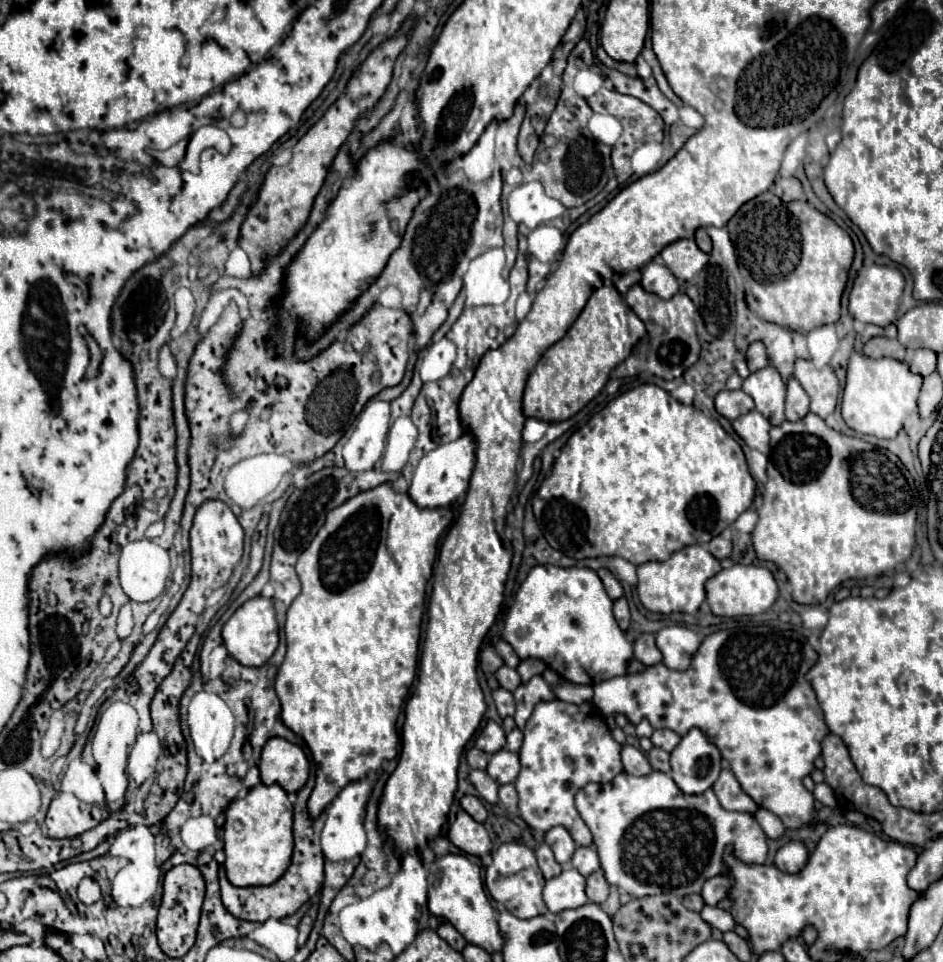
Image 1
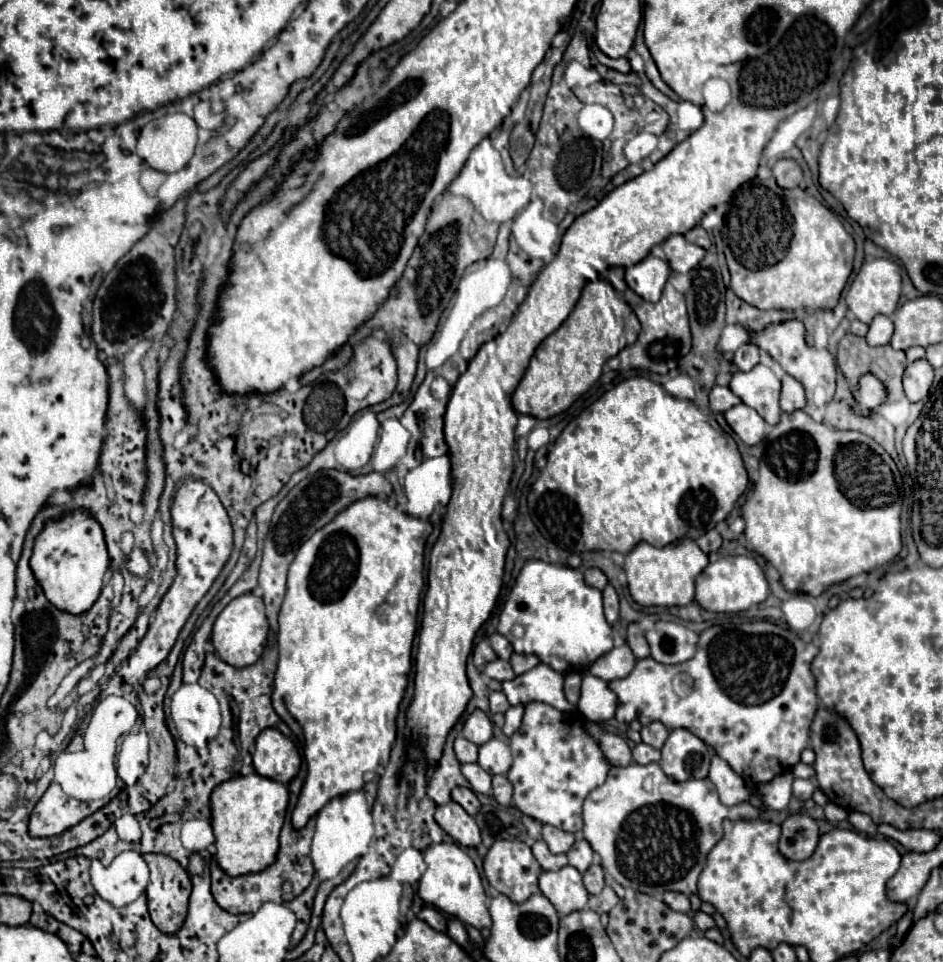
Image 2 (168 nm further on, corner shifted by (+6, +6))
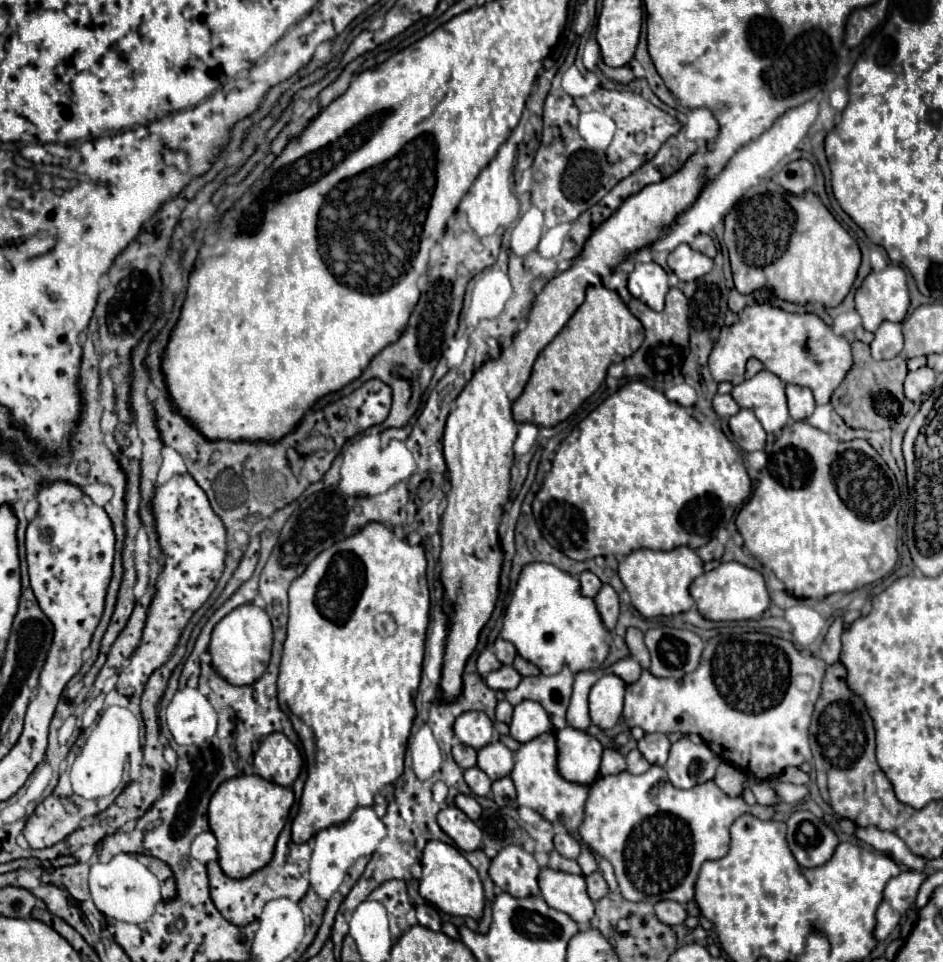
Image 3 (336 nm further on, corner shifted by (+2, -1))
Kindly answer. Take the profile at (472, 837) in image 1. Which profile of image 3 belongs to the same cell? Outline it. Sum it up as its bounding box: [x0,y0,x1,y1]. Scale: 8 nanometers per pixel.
[437,806,481,852]

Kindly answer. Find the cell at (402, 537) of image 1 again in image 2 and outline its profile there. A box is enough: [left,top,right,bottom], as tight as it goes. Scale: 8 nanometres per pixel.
[273,497,431,829]

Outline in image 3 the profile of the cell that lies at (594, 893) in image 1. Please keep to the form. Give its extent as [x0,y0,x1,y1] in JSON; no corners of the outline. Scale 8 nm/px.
[585,872,609,902]

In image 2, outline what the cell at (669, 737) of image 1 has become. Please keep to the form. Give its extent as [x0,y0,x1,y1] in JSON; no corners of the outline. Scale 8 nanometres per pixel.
[641,723,669,749]

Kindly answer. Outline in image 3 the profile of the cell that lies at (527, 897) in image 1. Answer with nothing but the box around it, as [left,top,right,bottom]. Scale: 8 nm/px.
[489,846,539,898]

